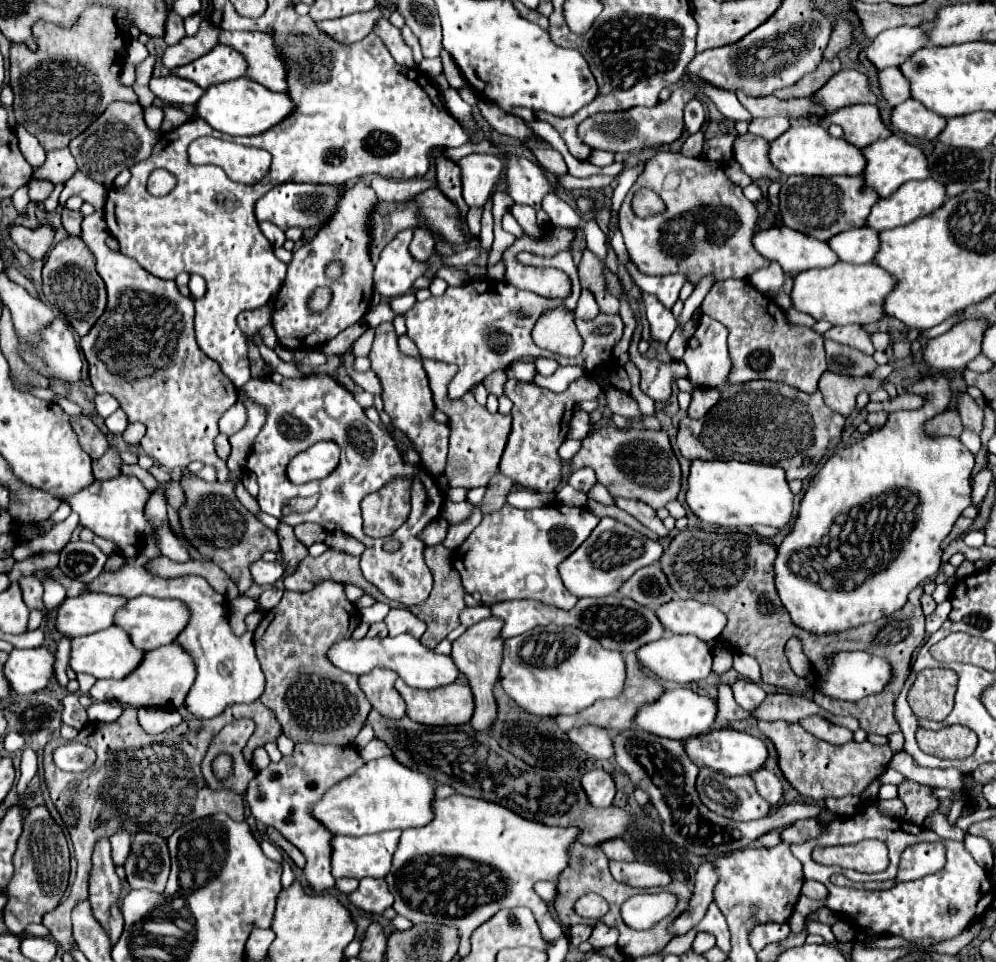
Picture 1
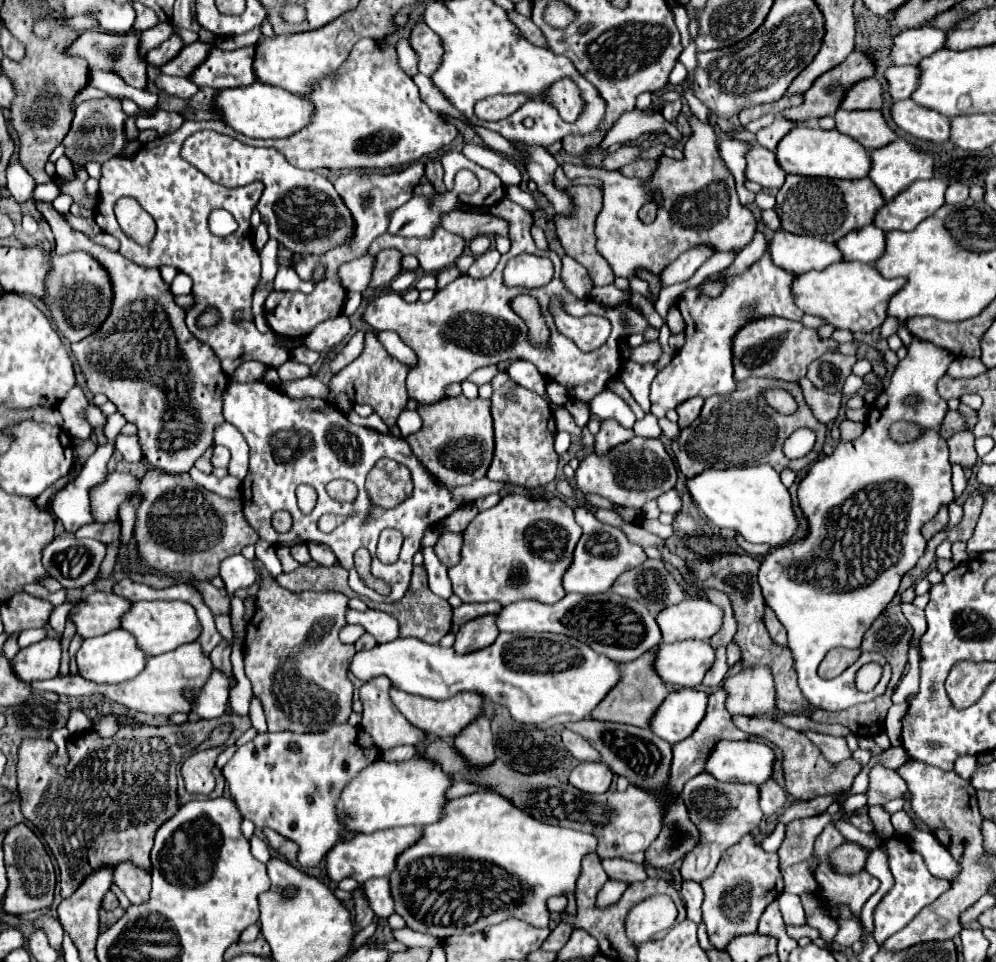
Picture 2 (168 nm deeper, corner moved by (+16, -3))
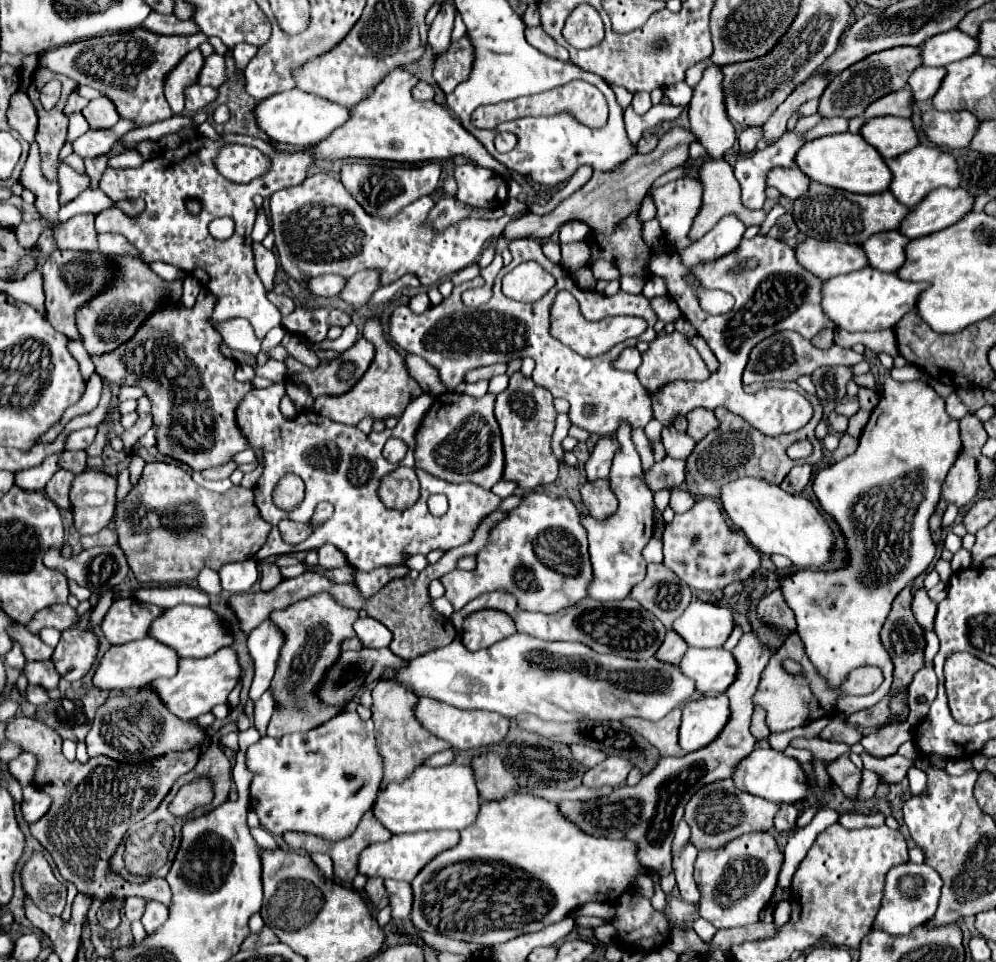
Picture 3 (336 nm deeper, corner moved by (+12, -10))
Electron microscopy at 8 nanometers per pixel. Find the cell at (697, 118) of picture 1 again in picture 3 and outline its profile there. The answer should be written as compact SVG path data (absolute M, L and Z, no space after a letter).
M685 81L678 82L664 89L664 95L673 105L687 106L692 98L693 90Z

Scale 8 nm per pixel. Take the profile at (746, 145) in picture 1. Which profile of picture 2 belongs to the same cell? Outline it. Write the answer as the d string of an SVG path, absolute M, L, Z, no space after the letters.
M752 142L746 154L746 180L760 184L764 190L776 190L784 184L786 172L776 164L774 152L762 148L758 142Z

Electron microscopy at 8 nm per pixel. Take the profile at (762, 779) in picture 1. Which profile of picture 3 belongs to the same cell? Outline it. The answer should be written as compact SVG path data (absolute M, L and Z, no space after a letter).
M784 803L784 805L780 805L780 813L774 819L774 827L778 831L790 831L796 827L796 819L798 819L796 807L790 803Z

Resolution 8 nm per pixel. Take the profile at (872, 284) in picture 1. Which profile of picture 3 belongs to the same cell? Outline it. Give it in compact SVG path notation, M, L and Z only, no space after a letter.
M864 267L860 271L828 279L822 289L822 309L836 327L846 331L892 329L908 311L916 309L916 301L926 287L928 283L912 283L894 273Z

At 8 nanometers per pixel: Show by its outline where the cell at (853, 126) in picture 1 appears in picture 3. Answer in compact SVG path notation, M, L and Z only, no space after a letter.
M874 117L866 121L860 133L886 159L896 159L920 143L914 123L902 117Z

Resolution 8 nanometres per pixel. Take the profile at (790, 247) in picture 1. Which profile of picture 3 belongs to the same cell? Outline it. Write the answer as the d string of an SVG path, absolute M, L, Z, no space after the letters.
M806 239L796 247L796 257L808 271L814 271L814 275L822 279L852 273L868 265L868 259L860 245L840 241Z

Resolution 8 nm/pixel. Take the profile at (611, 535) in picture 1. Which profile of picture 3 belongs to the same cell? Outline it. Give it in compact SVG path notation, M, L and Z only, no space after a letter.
M620 427L616 439L620 449L614 455L610 469L610 489L618 499L618 511L600 523L596 519L588 519L582 515L582 523L588 531L590 543L590 559L594 567L594 581L588 587L588 595L596 601L618 601L628 597L632 587L646 577L646 561L642 557L644 545L650 541L654 533L654 517L652 517L652 491L646 487L640 469L640 455L630 441L630 427Z

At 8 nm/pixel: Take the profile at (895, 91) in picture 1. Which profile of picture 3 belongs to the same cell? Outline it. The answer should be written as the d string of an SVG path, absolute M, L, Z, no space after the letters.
M918 67L908 79L908 85L914 93L914 99L916 101L932 99L936 95L936 91L940 89L944 75L946 75L944 67Z

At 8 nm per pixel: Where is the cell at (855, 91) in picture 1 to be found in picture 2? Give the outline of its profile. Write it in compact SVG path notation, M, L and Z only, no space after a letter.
M876 78L858 80L842 98L840 108L844 110L868 110L882 108L882 88Z

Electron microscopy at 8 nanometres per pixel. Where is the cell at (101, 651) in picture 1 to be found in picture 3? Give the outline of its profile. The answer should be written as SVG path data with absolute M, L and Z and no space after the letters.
M144 637L138 641L130 641L124 645L114 645L98 663L96 673L94 673L94 685L100 685L100 689L116 689L116 691L126 691L126 689L138 689L144 687L156 679L162 677L172 677L178 673L178 653L156 641L154 637Z

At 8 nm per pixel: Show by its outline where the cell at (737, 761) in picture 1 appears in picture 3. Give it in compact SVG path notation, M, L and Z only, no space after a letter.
M770 747L754 749L748 757L744 757L736 765L732 779L734 779L736 787L740 787L742 791L748 791L752 795L758 795L758 797L774 801L774 803L798 803L798 801L804 801L806 795L810 793L808 777L804 773L802 765L796 759L792 759L780 751L774 751Z

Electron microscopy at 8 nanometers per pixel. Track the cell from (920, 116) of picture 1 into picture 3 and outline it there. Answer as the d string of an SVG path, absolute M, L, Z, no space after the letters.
M932 109L922 115L922 129L928 135L928 139L936 145L944 145L950 149L968 147L978 127L980 121L970 111L942 113Z

